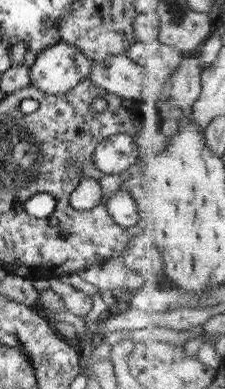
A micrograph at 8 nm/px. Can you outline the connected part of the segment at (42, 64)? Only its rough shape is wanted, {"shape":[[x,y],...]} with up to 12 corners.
{"shape":[[55,42],[35,55],[29,85],[61,95],[87,78],[93,61]]}

